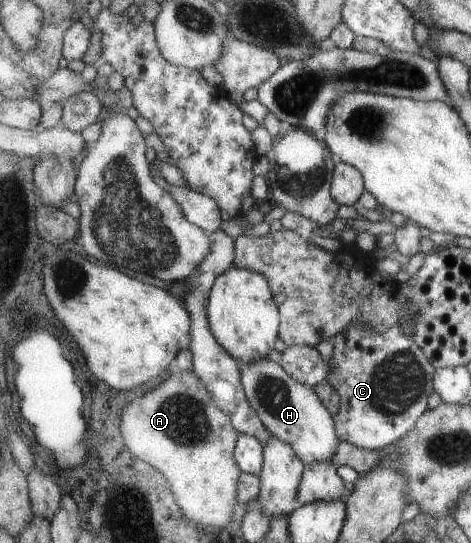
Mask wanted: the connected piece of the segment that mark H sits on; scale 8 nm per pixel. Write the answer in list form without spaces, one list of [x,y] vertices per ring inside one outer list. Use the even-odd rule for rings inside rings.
[[[267,358],[242,366],[241,372],[251,406],[259,413],[259,418],[273,436],[291,444],[295,454],[306,465],[333,461],[342,440],[335,430],[334,415],[326,404],[323,404],[314,387],[301,384],[283,368],[283,365],[271,363]]]

